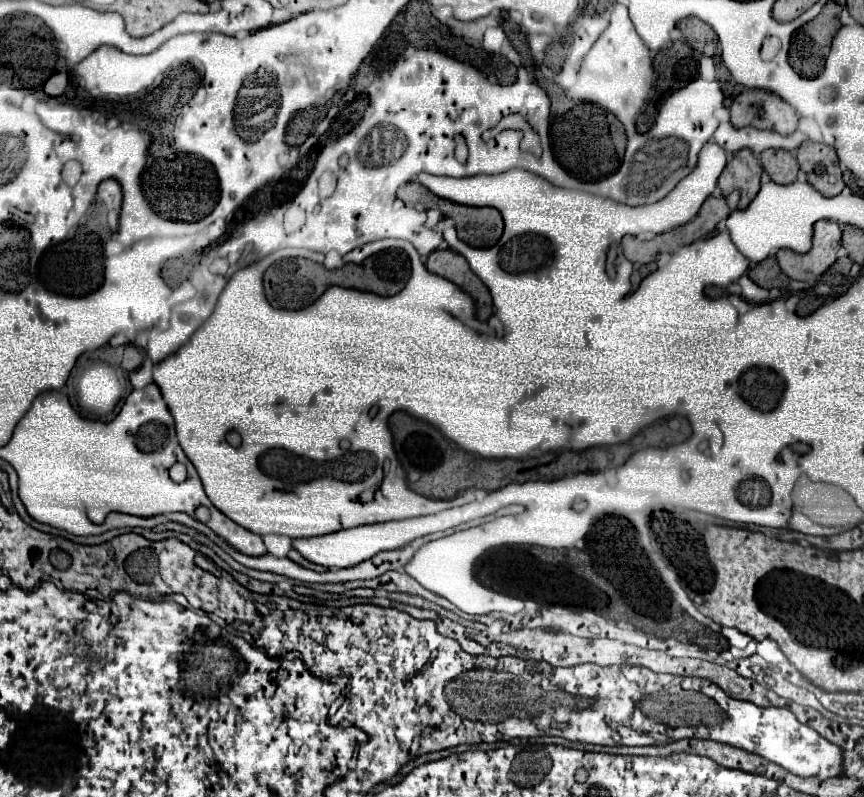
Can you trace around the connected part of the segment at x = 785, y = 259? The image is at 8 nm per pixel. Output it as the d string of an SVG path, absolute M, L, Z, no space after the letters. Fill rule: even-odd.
M821 220L815 222L813 248L807 254L787 254L787 250L777 252L777 262L781 270L793 280L817 280L837 258L841 242L841 228L835 222Z

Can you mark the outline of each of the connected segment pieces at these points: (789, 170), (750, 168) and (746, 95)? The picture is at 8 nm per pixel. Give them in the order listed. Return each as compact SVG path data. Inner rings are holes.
M765 150L761 154L761 164L769 178L777 184L791 184L797 178L799 164L787 150Z
M741 150L729 160L725 172L719 176L719 188L727 198L733 190L739 192L739 210L745 210L751 200L757 196L761 186L761 166L757 158L749 150Z
M745 90L731 106L731 124L735 128L753 126L779 134L793 134L797 122L797 112L787 102L765 90Z

